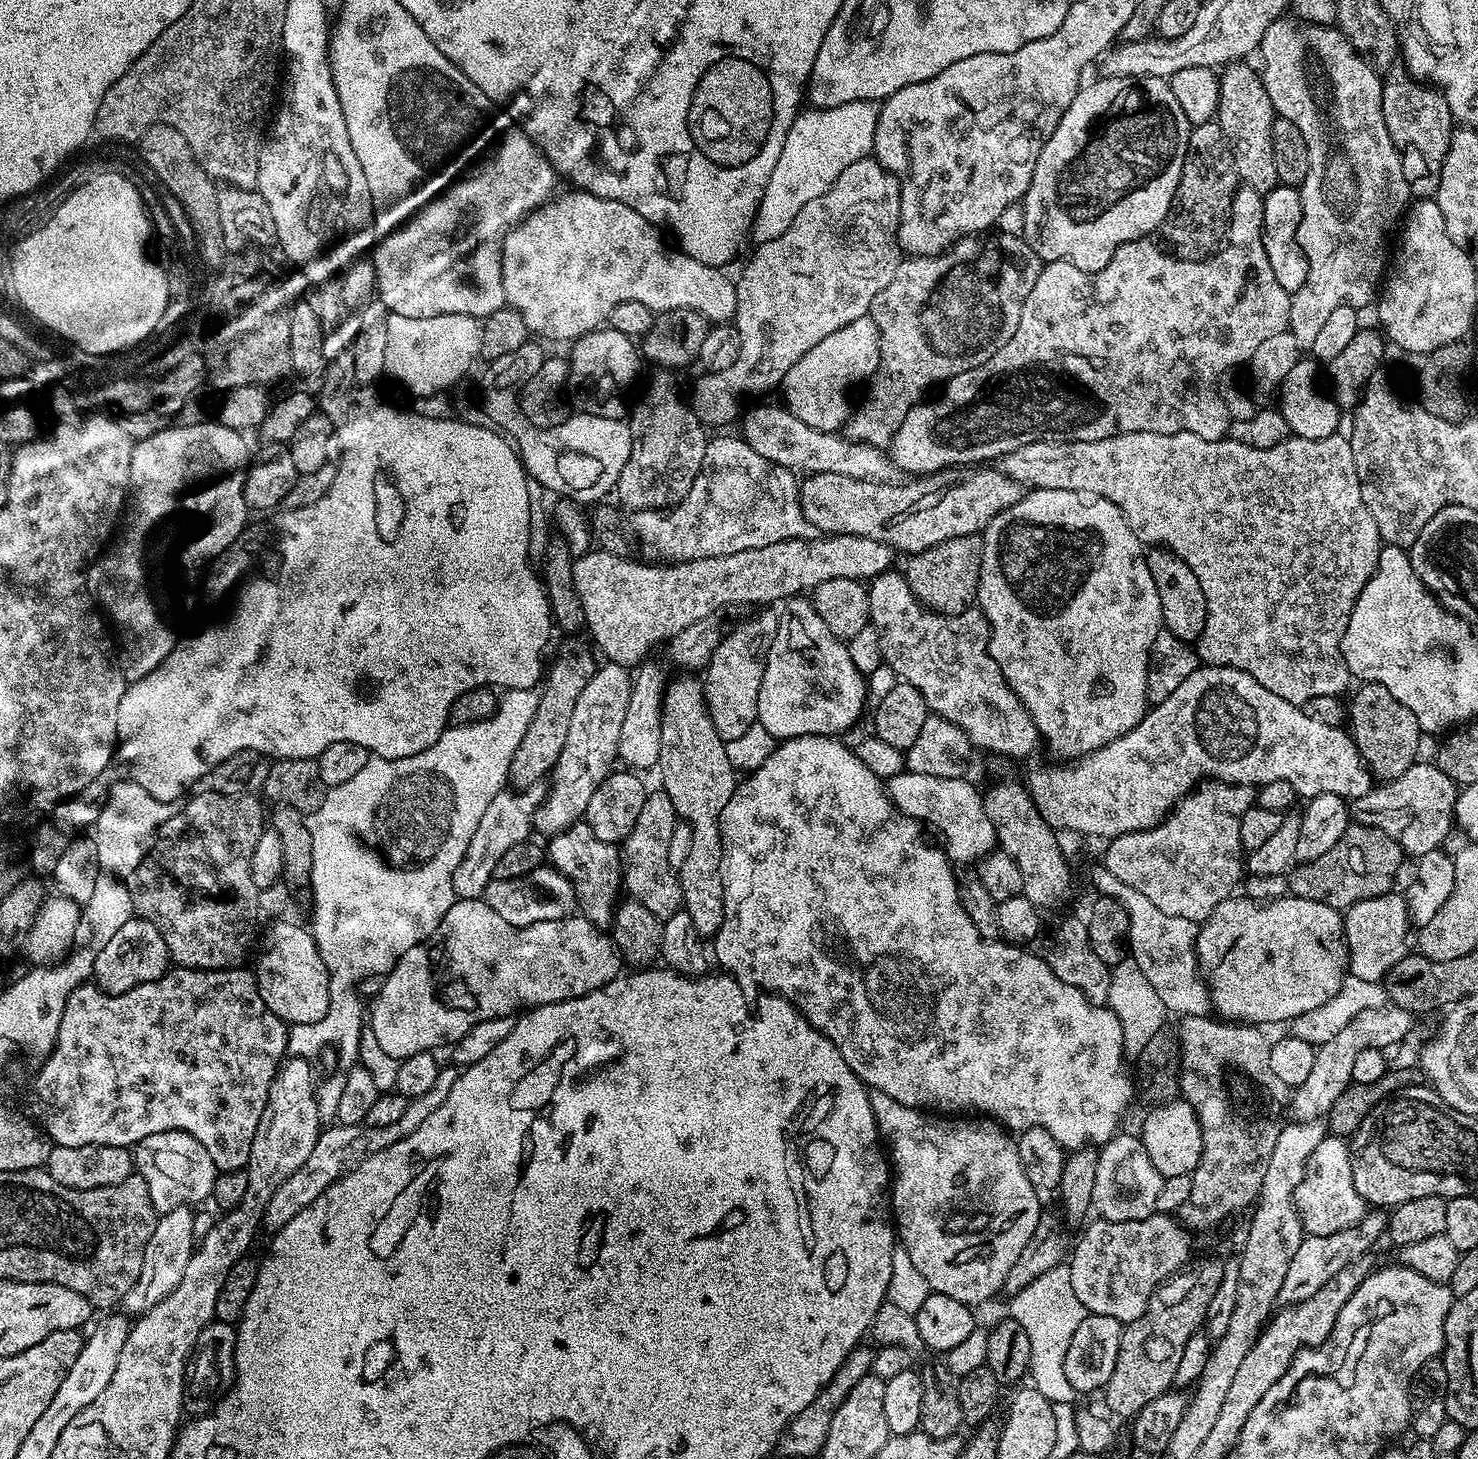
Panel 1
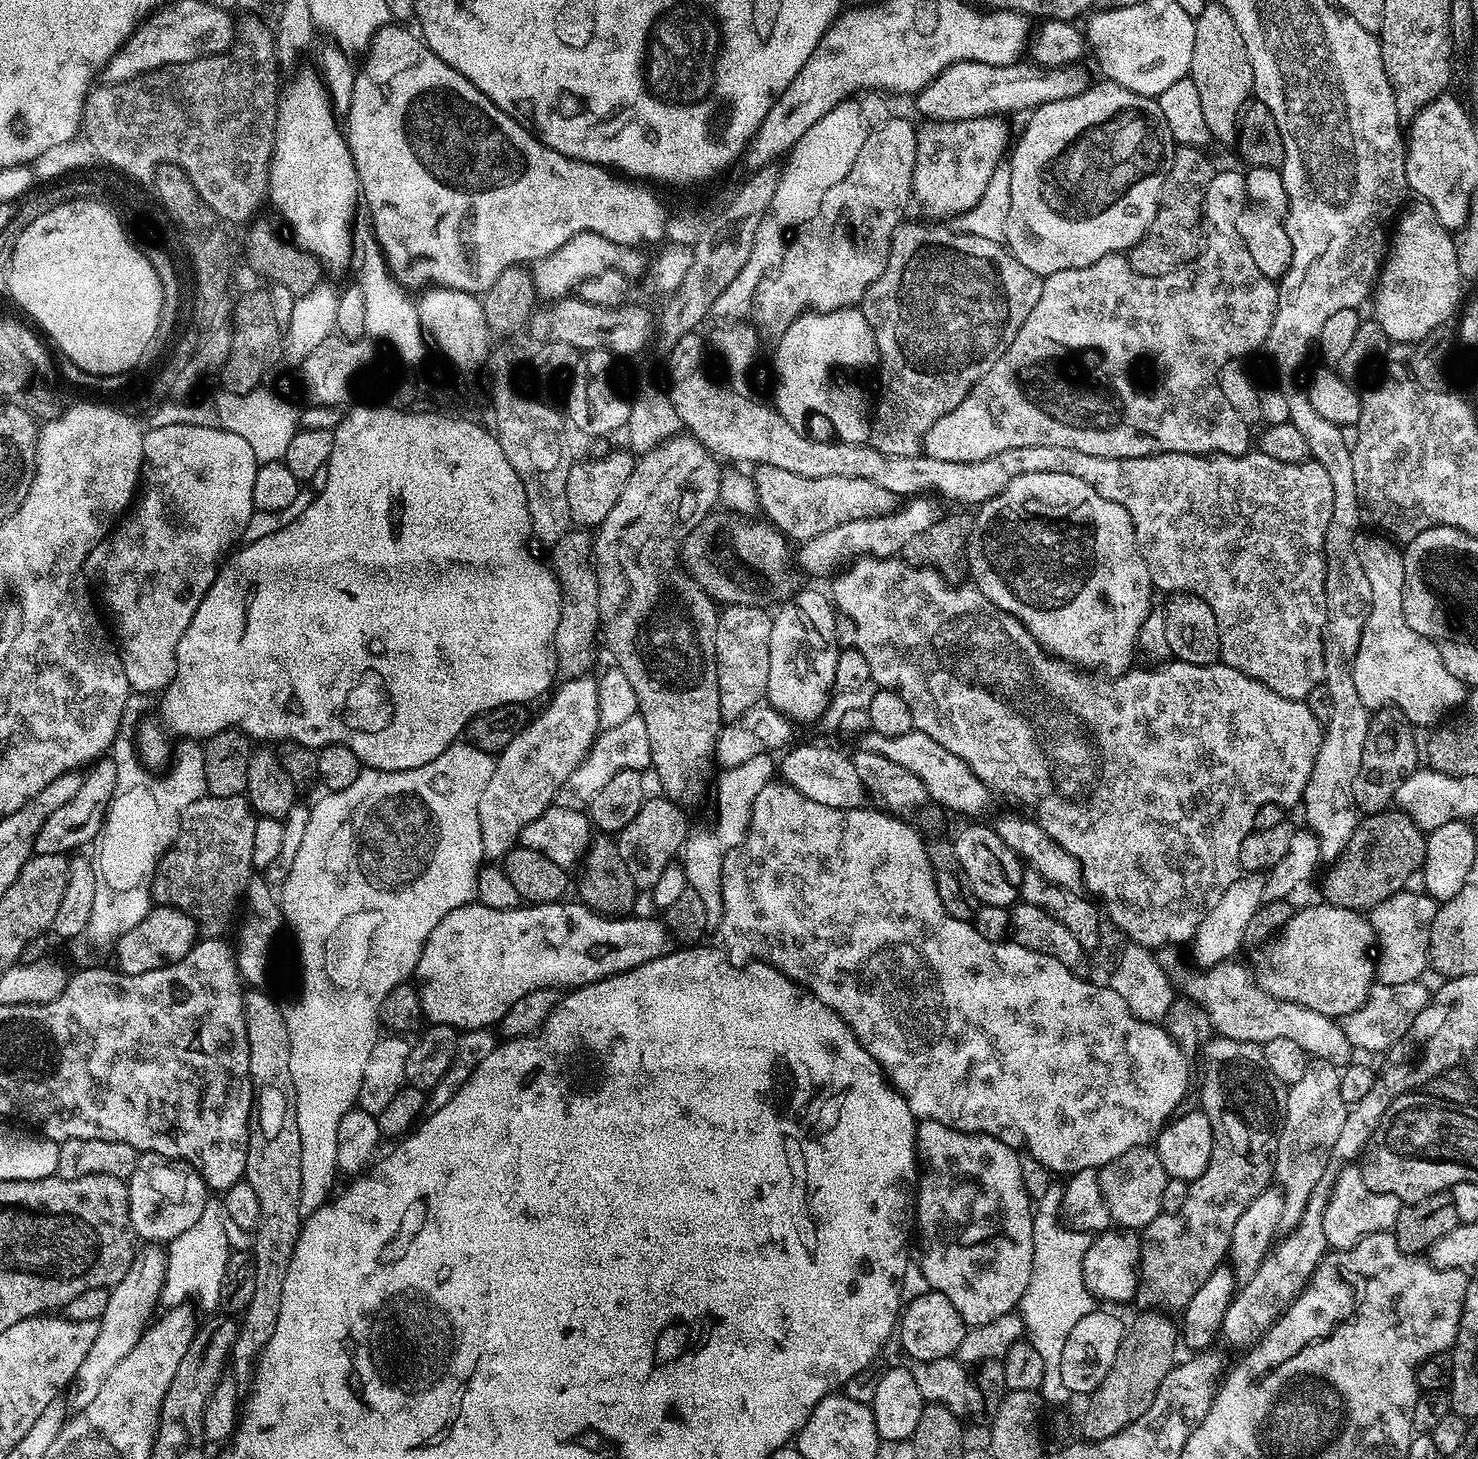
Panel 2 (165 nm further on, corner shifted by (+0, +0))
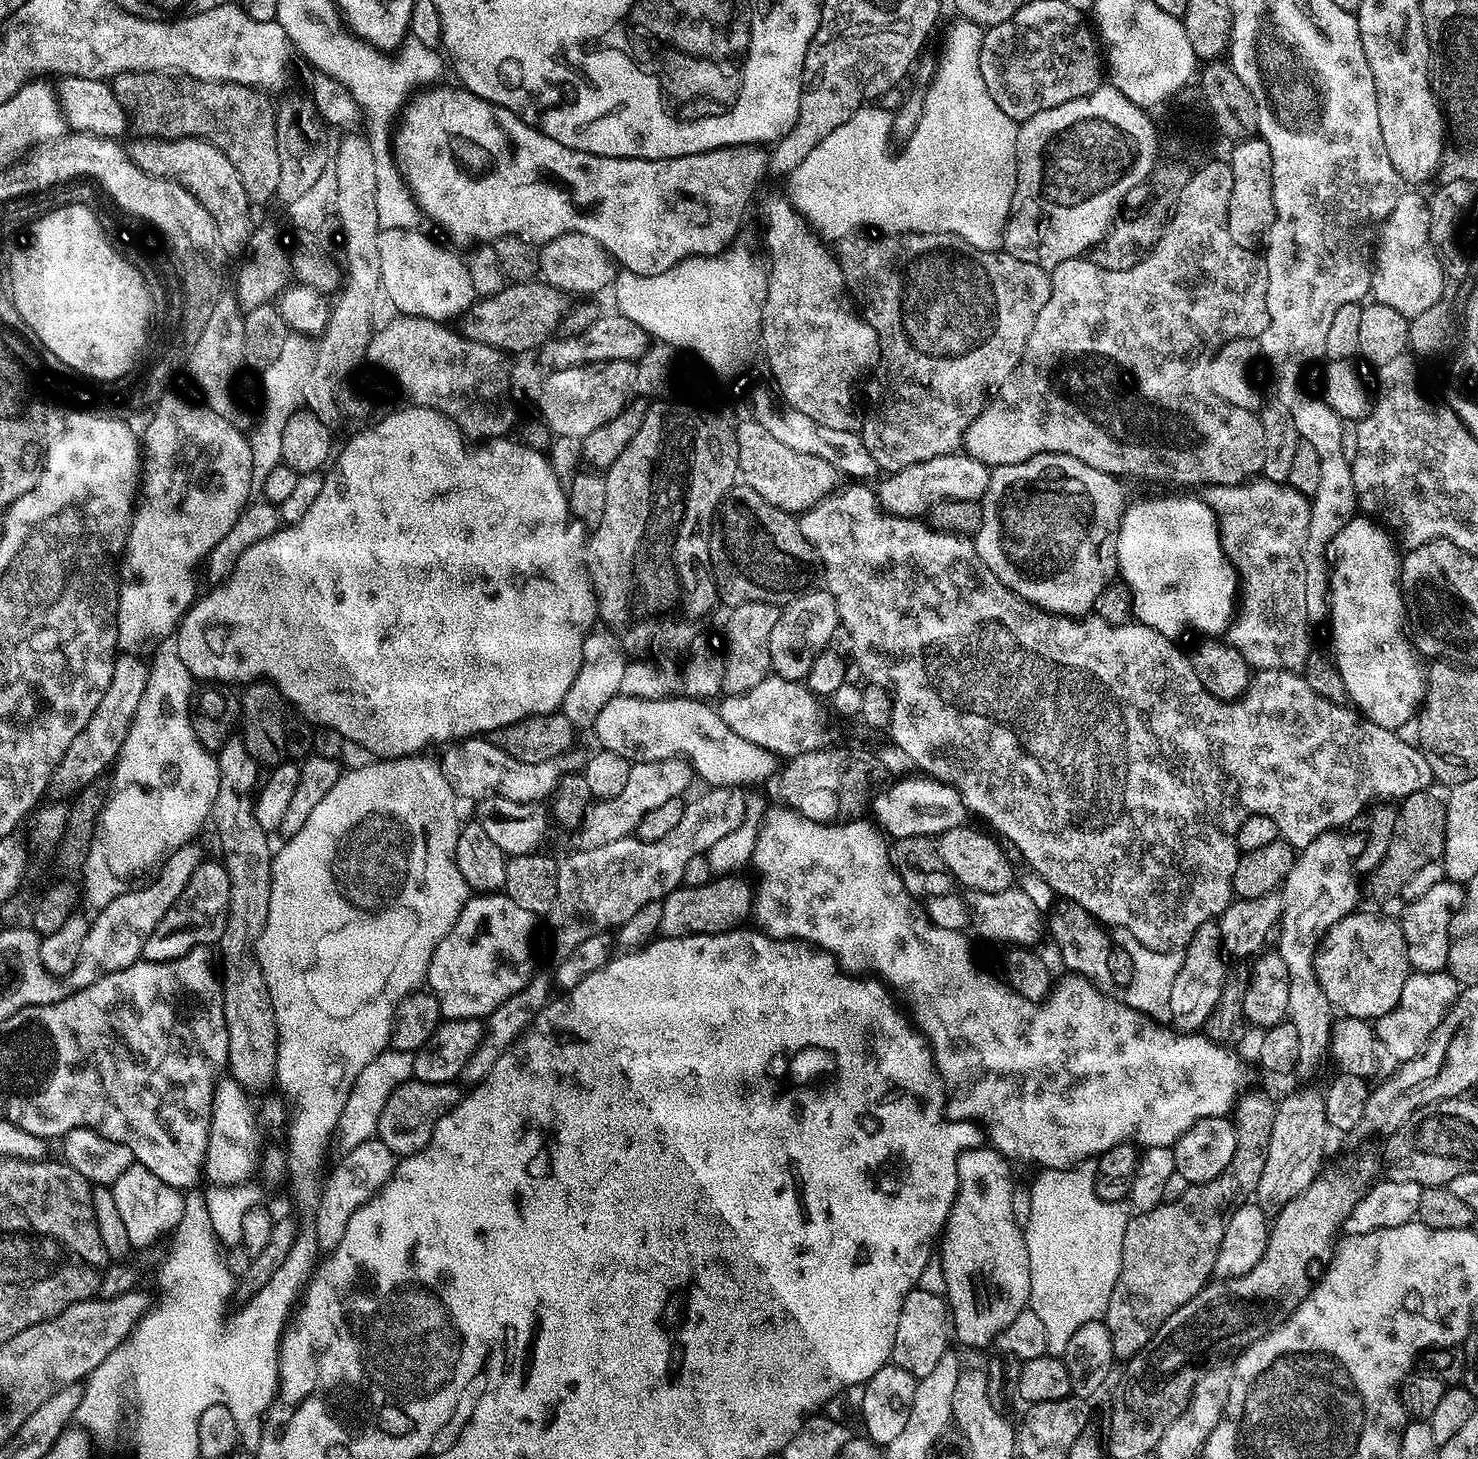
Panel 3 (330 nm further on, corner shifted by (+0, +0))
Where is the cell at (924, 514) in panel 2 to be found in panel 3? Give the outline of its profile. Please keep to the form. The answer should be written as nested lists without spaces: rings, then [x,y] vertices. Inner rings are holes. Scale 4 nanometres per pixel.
[[[951,452],[926,462],[914,462],[914,466],[889,472],[883,479],[878,487],[880,507],[891,516],[920,518],[944,500],[983,500],[990,482],[990,469],[988,465],[978,462],[978,458]]]

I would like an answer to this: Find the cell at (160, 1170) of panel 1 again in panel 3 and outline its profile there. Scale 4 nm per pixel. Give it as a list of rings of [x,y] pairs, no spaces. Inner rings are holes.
[[[133,1163],[118,1182],[111,1184],[114,1202],[118,1206],[122,1223],[130,1237],[133,1249],[148,1248],[155,1240],[160,1240],[175,1232],[178,1222],[182,1222],[184,1209],[184,1192],[170,1186],[158,1178],[158,1174],[150,1174],[146,1166]]]

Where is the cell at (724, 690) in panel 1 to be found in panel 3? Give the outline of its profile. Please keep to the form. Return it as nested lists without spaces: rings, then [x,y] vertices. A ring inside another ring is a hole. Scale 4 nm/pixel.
[[[746,602],[727,613],[728,625],[724,628],[724,673],[722,689],[727,695],[742,695],[754,689],[772,672],[770,662],[770,634],[780,617],[780,608],[766,602]]]

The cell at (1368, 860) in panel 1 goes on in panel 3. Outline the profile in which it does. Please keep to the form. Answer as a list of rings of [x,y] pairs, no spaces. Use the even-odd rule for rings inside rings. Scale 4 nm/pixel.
[[[1421,790],[1404,797],[1399,801],[1398,811],[1396,813],[1396,837],[1392,845],[1386,850],[1382,862],[1372,872],[1367,873],[1366,880],[1368,884],[1377,892],[1378,895],[1395,897],[1400,891],[1400,887],[1414,874],[1414,870],[1422,870],[1426,862],[1440,860],[1444,855],[1444,806],[1445,801],[1440,800],[1432,793],[1432,790]]]

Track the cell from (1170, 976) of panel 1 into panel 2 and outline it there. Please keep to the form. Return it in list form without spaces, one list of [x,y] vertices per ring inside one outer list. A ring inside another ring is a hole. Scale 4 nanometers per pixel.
[[[1175,947],[1159,949],[1158,959],[1162,967],[1172,977],[1173,985],[1180,988],[1185,997],[1202,1006],[1210,1018],[1215,1035],[1234,1038],[1238,1042],[1254,1042],[1263,1045],[1274,1038],[1293,1040],[1297,1046],[1307,1052],[1309,1057],[1325,1060],[1337,1066],[1343,1066],[1353,1059],[1354,1049],[1339,1023],[1318,1010],[1298,1006],[1298,1002],[1286,1002],[1264,992],[1256,983],[1253,973],[1239,964],[1239,959],[1223,960],[1212,968],[1197,970],[1187,968],[1180,961]]]

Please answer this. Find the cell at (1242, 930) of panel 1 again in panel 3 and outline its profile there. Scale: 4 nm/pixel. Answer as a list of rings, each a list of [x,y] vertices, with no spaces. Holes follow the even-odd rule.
[[[1363,910],[1352,912],[1346,918],[1339,920],[1322,937],[1316,956],[1312,959],[1312,966],[1326,998],[1337,1013],[1375,1022],[1382,1014],[1388,1014],[1398,1004],[1402,998],[1402,986],[1410,971],[1399,919],[1391,920],[1388,916],[1375,916],[1374,913]]]

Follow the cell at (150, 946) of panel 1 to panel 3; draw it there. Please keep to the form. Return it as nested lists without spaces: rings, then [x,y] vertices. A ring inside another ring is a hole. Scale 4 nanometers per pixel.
[[[202,862],[194,870],[194,874],[190,874],[190,882],[186,890],[178,894],[174,906],[166,910],[162,922],[158,922],[150,938],[146,938],[143,959],[166,962],[174,958],[182,958],[182,954],[195,948],[219,945],[222,930],[226,930],[229,906],[230,878],[223,863]]]

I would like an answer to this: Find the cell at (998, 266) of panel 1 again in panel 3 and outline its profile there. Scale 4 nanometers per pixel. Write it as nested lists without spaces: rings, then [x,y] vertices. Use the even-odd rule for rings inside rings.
[[[857,230],[846,234],[838,241],[834,248],[834,255],[840,262],[844,284],[848,287],[853,301],[858,305],[864,320],[870,326],[874,326],[874,334],[878,334],[880,339],[879,367],[884,368],[884,401],[881,402],[877,412],[863,417],[859,430],[866,450],[870,450],[870,458],[874,458],[877,469],[881,473],[887,474],[902,470],[906,466],[914,466],[914,462],[926,462],[930,458],[938,458],[956,452],[961,447],[964,431],[970,426],[970,422],[974,422],[974,418],[978,418],[990,393],[1018,366],[1018,362],[1026,350],[1030,330],[1034,330],[1034,322],[1038,322],[1038,314],[1042,310],[1042,306],[1046,306],[1046,298],[1050,298],[1051,275],[1045,269],[1039,268],[1037,264],[1022,262],[1011,256],[1009,252],[978,250],[958,234],[949,232],[873,234],[868,230]]]

